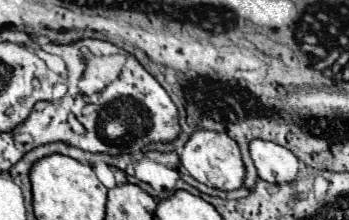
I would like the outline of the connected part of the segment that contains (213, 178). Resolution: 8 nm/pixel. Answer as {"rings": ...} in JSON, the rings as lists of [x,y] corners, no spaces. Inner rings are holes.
{"rings":[[[210,130],[194,132],[192,138],[186,142],[186,146],[182,148],[180,162],[192,178],[196,178],[198,182],[202,182],[206,186],[230,192],[230,190],[242,188],[242,184],[244,184],[246,168],[244,168],[238,144],[226,134],[218,134],[218,132],[210,132]]]}

